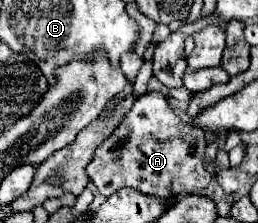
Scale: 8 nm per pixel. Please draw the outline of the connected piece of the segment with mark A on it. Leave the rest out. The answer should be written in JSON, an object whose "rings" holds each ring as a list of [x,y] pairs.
{"rings":[[[151,92],[135,100],[121,126],[95,150],[87,174],[99,194],[107,198],[119,188],[135,188],[147,196],[169,200],[209,186],[205,148],[205,134],[191,128],[191,118],[179,118],[159,92]]]}

